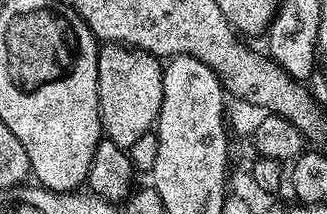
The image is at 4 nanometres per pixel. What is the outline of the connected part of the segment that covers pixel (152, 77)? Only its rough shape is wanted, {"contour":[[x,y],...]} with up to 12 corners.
{"contour":[[147,51],[97,52],[104,138],[130,149],[154,130],[163,63]]}

